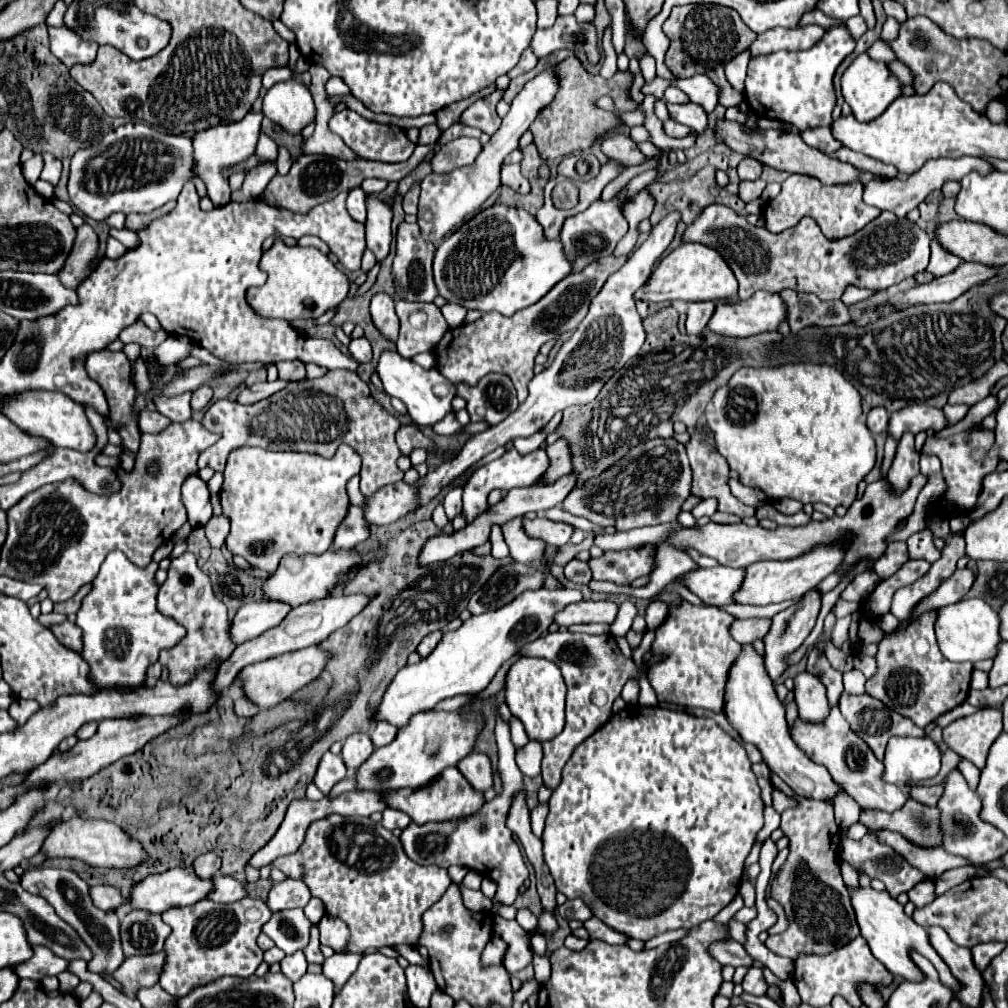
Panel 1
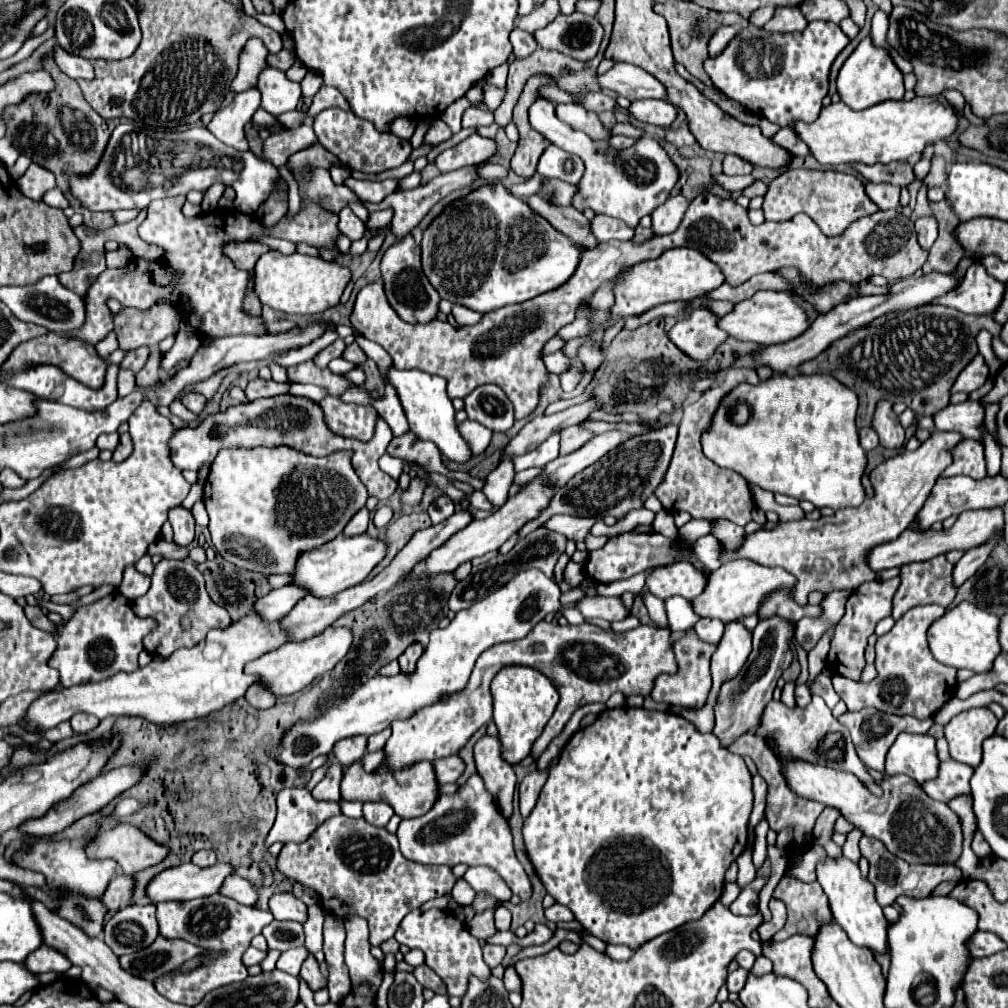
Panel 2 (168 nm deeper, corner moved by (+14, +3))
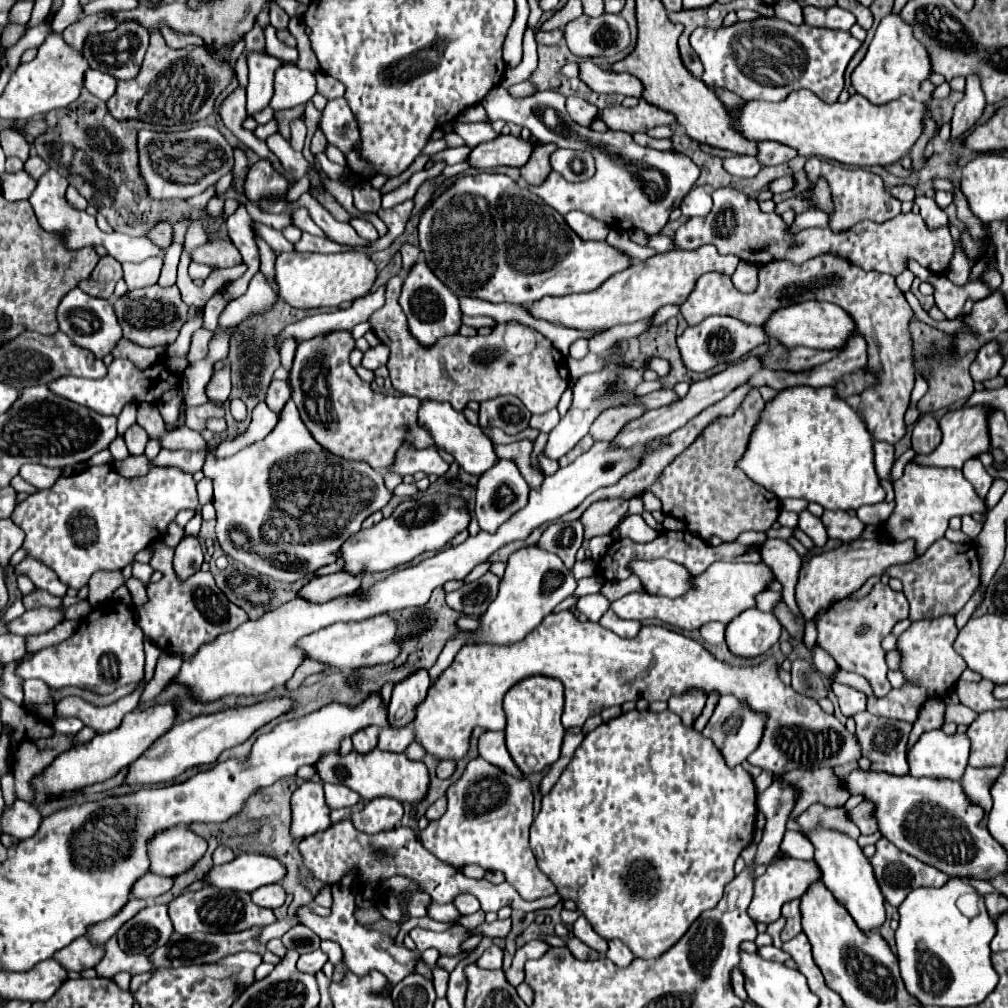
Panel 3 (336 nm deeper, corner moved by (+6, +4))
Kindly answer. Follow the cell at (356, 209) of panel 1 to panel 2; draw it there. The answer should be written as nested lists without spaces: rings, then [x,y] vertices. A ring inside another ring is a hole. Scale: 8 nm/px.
[[[345,207],[339,213],[339,231],[347,235],[351,241],[357,241],[365,235],[365,223],[349,207]]]

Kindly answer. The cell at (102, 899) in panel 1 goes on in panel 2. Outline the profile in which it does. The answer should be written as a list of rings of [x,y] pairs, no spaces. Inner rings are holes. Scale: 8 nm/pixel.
[[[117,875],[111,883],[109,883],[109,889],[105,891],[105,897],[101,897],[101,901],[109,907],[109,913],[105,919],[113,917],[113,913],[117,909],[121,909],[123,905],[129,903],[129,899],[133,897],[133,891],[135,891],[135,879],[129,877],[129,875]]]

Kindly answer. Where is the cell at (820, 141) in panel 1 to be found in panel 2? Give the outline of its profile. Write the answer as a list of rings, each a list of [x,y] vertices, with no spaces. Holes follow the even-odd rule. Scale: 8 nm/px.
[[[781,127],[771,139],[773,139],[775,145],[783,147],[791,155],[797,155],[797,157],[807,157],[809,155],[809,149],[805,149],[805,145],[801,145],[801,141],[797,141],[797,135],[789,127]]]

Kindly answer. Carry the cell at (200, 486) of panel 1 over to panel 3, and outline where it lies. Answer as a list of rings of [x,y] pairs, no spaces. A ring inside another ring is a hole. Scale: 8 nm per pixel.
[[[183,536],[179,546],[175,548],[175,572],[181,578],[189,578],[193,572],[197,572],[203,564],[203,550],[199,546],[197,536]]]

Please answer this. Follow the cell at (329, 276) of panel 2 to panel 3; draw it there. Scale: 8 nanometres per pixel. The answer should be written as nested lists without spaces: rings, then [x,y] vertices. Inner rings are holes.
[[[291,252],[277,254],[275,260],[275,284],[279,298],[293,308],[333,308],[343,302],[351,302],[369,292],[375,282],[377,270],[367,254],[343,252],[343,254],[313,254]]]

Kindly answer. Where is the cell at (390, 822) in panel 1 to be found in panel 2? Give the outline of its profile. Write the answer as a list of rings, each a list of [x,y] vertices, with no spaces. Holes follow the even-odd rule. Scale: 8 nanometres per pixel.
[[[365,803],[363,805],[363,819],[375,827],[385,827],[389,819],[395,815],[393,807],[389,803]]]

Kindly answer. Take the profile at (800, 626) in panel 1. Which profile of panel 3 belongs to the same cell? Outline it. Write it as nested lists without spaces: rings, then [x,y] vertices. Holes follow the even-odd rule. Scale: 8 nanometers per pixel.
[[[721,696],[709,724],[703,730],[703,734],[711,738],[717,744],[717,748],[723,752],[729,766],[737,766],[743,760],[747,760],[747,756],[757,748],[763,732],[765,732],[765,712],[753,712],[751,708],[745,708],[745,704],[737,702],[733,696],[725,696],[725,698]],[[727,698],[729,702],[723,702]]]

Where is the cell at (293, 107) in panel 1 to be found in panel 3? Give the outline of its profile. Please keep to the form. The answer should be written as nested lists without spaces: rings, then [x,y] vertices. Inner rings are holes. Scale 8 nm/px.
[[[281,64],[275,70],[275,94],[271,98],[273,110],[293,108],[305,104],[315,94],[315,76],[307,70],[299,70],[293,64]]]

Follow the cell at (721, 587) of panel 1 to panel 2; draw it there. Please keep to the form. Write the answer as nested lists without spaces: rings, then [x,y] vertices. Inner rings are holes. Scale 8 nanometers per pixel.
[[[679,561],[649,571],[645,585],[659,599],[681,595],[691,601],[705,589],[705,581],[707,575],[697,573],[687,561]]]

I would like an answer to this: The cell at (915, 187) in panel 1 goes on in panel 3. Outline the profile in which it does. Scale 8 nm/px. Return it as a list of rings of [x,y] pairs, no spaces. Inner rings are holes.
[[[904,183],[895,186],[895,188],[891,188],[891,194],[897,196],[897,200],[900,200],[901,202],[913,201],[913,198],[915,198],[915,189],[913,186]]]

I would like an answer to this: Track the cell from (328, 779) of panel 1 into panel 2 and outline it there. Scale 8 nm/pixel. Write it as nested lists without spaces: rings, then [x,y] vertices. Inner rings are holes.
[[[335,763],[329,769],[329,773],[325,775],[325,779],[315,785],[313,797],[315,799],[323,799],[323,801],[339,801],[341,799],[341,795],[339,795],[341,777],[343,777],[343,767],[339,763]]]

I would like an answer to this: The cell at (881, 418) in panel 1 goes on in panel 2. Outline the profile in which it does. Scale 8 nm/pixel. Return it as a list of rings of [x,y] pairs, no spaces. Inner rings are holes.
[[[871,427],[861,429],[861,431],[859,431],[859,437],[861,437],[861,447],[863,447],[867,453],[873,451],[875,447],[879,447],[879,437],[877,437],[877,433],[873,433]]]

